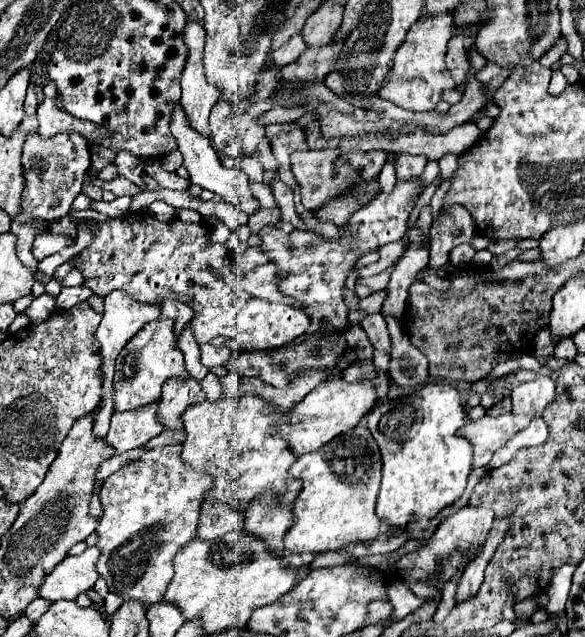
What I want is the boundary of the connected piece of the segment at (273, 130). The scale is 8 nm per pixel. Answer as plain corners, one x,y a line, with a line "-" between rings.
279,123
279,125
269,125
265,129
267,139
271,141
271,149
273,155
279,161
279,179
293,189
293,193
299,193
299,185
291,173
291,163
289,163
289,155
293,151
307,151
307,143
305,143
305,133
299,125
295,123

